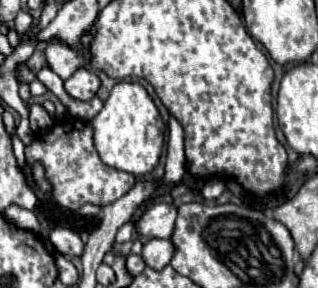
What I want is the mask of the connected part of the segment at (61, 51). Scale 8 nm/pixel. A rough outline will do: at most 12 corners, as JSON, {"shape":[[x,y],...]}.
{"shape":[[48,44],[44,56],[52,70],[70,78],[82,66],[72,48]]}

